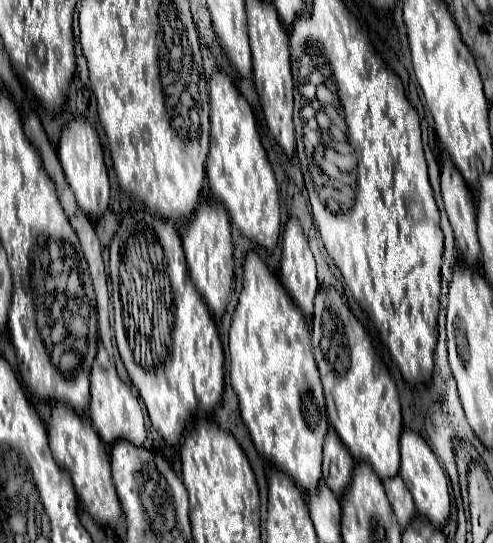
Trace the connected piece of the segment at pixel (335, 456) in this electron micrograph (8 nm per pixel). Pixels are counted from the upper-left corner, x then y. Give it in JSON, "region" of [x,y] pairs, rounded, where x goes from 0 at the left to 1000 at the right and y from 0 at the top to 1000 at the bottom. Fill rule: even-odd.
{"region":[[[667,790],[655,820],[655,886],[667,901],[692,919],[700,912],[716,867],[716,845],[708,831],[700,831],[700,820],[692,816],[688,801]]]}

